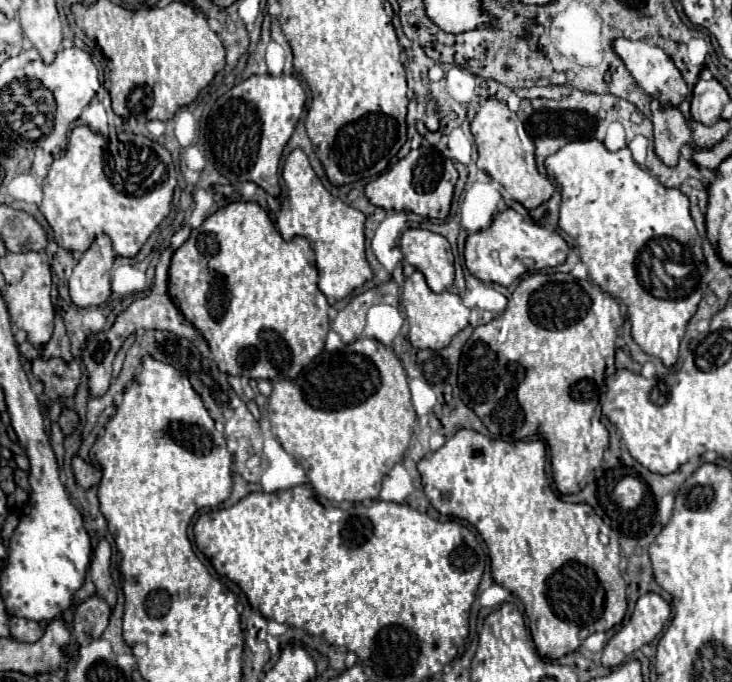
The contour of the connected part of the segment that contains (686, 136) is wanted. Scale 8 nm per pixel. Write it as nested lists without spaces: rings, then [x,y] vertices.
[[[659,99],[651,101],[653,149],[665,165],[675,165],[679,151],[689,145],[691,131],[677,107],[665,107]]]

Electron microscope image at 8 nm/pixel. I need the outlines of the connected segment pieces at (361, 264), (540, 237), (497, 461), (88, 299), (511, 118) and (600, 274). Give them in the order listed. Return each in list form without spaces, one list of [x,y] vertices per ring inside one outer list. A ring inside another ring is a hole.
[[[293,149],[283,165],[283,181],[287,187],[287,195],[281,201],[281,209],[277,215],[277,229],[283,239],[291,239],[301,235],[309,241],[315,251],[315,263],[319,271],[319,289],[333,303],[347,297],[353,289],[361,287],[371,279],[371,267],[365,259],[365,235],[363,223],[365,215],[341,199],[333,197],[319,177],[313,173],[307,155],[303,149]]]
[[[505,209],[497,213],[487,229],[481,229],[467,237],[464,247],[464,262],[471,275],[483,283],[497,283],[509,287],[515,279],[525,273],[544,271],[547,267],[557,267],[567,259],[569,247],[565,239],[551,229],[541,227],[531,219],[523,219],[517,211]]]
[[[459,429],[441,449],[421,459],[417,467],[431,505],[441,515],[467,519],[485,539],[493,579],[517,595],[525,605],[525,615],[531,621],[529,629],[539,655],[545,659],[559,659],[577,651],[581,640],[589,633],[607,631],[623,621],[627,611],[627,585],[619,569],[619,532],[607,525],[591,505],[559,499],[545,475],[546,455],[547,447],[542,439],[507,443],[501,439],[491,439],[473,429]],[[445,489],[453,493],[453,499],[445,501],[441,497],[441,491]]]
[[[97,237],[75,265],[69,279],[71,301],[77,307],[103,305],[111,295],[111,265],[115,253],[109,237]]]
[[[487,99],[475,119],[471,121],[471,133],[477,143],[477,167],[483,169],[487,175],[491,175],[493,181],[503,185],[503,189],[519,201],[525,209],[535,209],[541,203],[549,201],[555,187],[547,177],[541,177],[535,165],[535,145],[527,137],[523,122],[509,111],[507,103],[501,103],[497,99]]]
[[[597,139],[567,143],[545,159],[545,167],[561,191],[559,227],[577,241],[581,261],[589,267],[589,279],[627,305],[635,343],[647,355],[659,357],[663,365],[675,365],[687,323],[701,301],[697,285],[705,271],[701,239],[689,215],[687,195],[661,185],[657,177],[641,169],[627,147],[613,153]],[[657,237],[675,239],[677,249],[685,249],[687,261],[695,265],[693,277],[679,279],[673,289],[659,287],[657,291],[651,283],[643,283],[639,273],[639,251]]]

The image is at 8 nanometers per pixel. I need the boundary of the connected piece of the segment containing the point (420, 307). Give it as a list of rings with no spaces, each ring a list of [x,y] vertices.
[[[415,271],[411,277],[405,279],[405,287],[401,293],[401,307],[405,309],[405,317],[409,323],[411,345],[417,349],[443,349],[461,329],[469,325],[469,309],[463,305],[461,297],[451,291],[433,293],[419,271]]]

